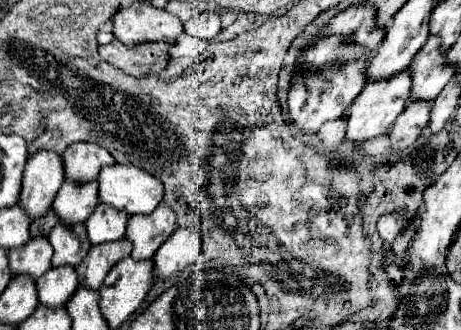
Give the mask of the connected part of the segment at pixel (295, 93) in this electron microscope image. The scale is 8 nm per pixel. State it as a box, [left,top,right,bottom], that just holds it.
[289,34,375,132]

